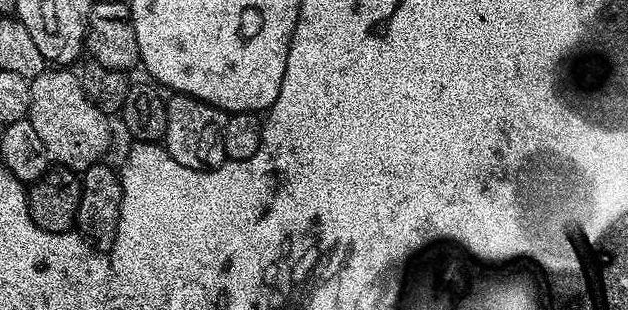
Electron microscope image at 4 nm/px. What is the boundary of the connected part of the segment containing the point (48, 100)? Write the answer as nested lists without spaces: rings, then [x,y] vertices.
[[[48,67],[30,81],[30,107],[27,120],[38,131],[38,136],[46,147],[49,158],[57,166],[73,171],[89,169],[91,165],[101,164],[105,160],[104,152],[112,141],[112,129],[108,126],[109,118],[84,94],[84,83],[79,76],[72,74],[68,67]]]

